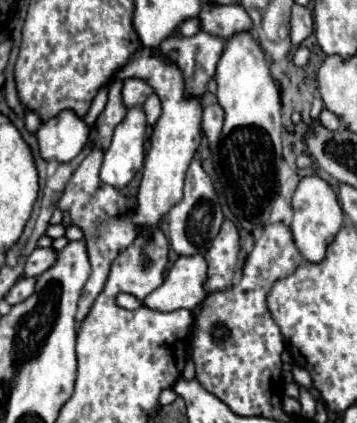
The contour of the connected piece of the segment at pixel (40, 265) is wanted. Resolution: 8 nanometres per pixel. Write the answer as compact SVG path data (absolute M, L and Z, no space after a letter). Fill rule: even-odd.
M35 248L25 264L25 278L37 278L55 262L55 250L51 248Z

